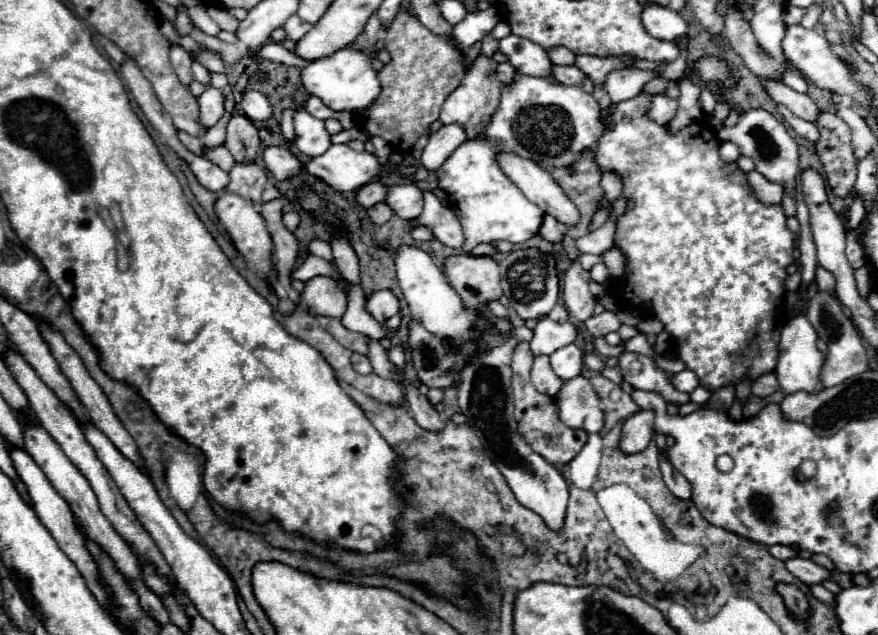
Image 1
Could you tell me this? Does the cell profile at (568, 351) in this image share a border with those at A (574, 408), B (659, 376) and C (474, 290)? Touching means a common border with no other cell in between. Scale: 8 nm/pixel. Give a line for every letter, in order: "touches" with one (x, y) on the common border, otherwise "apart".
A: touches (572, 377)
B: apart
C: apart

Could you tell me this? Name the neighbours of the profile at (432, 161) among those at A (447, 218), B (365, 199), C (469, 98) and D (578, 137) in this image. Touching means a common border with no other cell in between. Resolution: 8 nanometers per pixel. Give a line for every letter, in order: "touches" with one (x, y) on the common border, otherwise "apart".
A: apart
B: apart
C: touches (461, 125)
D: touches (449, 155)

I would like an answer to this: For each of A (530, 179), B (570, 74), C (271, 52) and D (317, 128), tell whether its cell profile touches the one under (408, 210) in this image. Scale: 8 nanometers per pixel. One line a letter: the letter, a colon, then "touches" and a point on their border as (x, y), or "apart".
A: apart
B: apart
C: apart
D: apart

